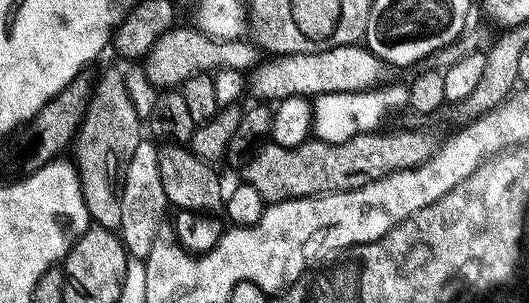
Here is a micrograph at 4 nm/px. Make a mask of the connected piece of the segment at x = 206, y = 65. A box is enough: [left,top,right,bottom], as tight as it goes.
[145,26,262,90]

